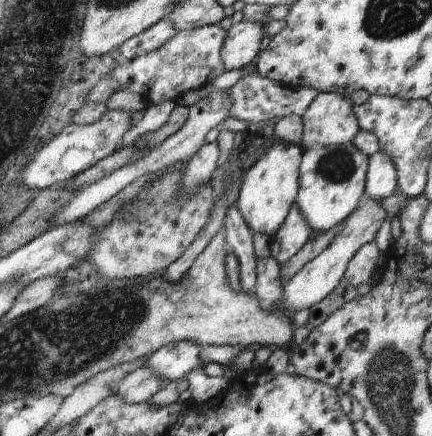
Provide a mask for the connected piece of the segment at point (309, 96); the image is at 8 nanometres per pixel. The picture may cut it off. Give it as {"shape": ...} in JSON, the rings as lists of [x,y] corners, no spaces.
{"shape":[[[258,73],[241,78],[239,82],[235,82],[225,92],[227,92],[227,98],[231,100],[231,104],[227,108],[229,117],[247,122],[248,125],[259,122],[259,120],[278,119],[284,116],[301,117],[301,114],[305,112],[305,108],[308,108],[313,98],[320,93],[313,90],[313,88],[287,88],[287,86],[275,82],[275,80],[261,78]]]}

